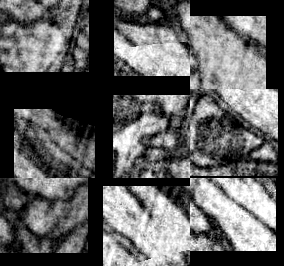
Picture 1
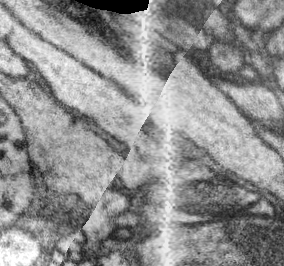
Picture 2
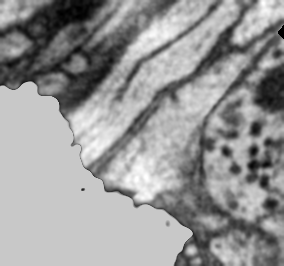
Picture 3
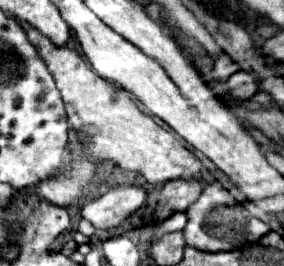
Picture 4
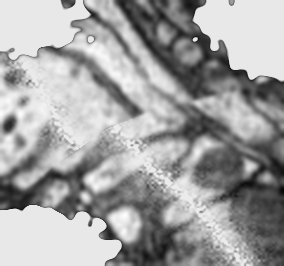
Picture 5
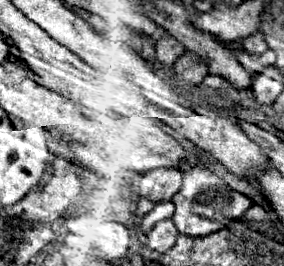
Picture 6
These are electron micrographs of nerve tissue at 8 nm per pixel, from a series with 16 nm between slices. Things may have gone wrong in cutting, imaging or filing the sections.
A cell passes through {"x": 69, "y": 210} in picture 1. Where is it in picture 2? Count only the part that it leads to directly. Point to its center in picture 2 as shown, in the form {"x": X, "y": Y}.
{"x": 267, "y": 12}

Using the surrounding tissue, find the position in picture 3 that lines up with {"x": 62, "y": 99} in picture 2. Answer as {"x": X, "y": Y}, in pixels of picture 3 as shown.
{"x": 187, "y": 74}

